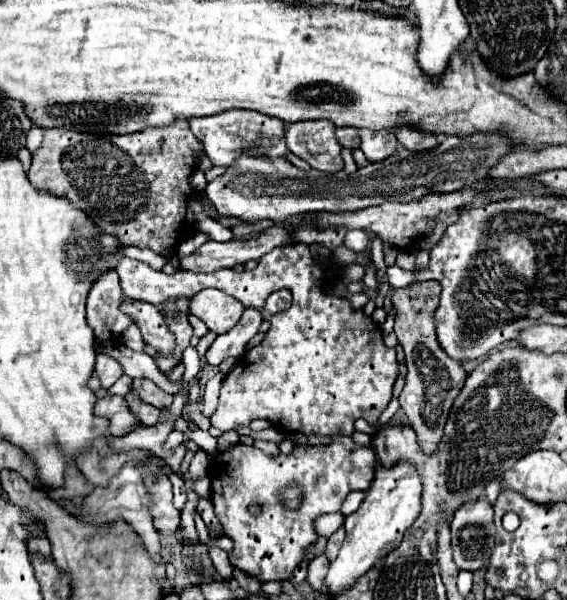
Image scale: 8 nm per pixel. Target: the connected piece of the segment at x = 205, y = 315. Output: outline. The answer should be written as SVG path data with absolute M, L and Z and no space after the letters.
M204 288L194 298L190 298L190 314L198 316L208 330L216 334L224 334L232 330L240 316L244 312L244 306L240 302L216 288Z

